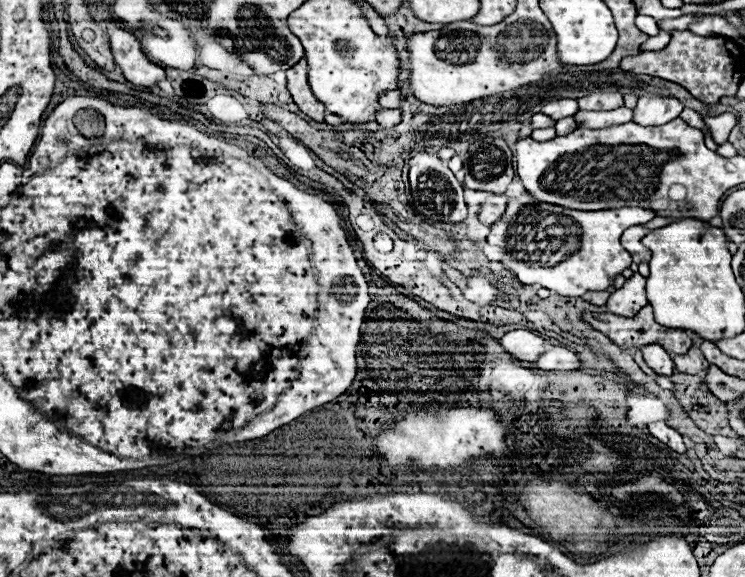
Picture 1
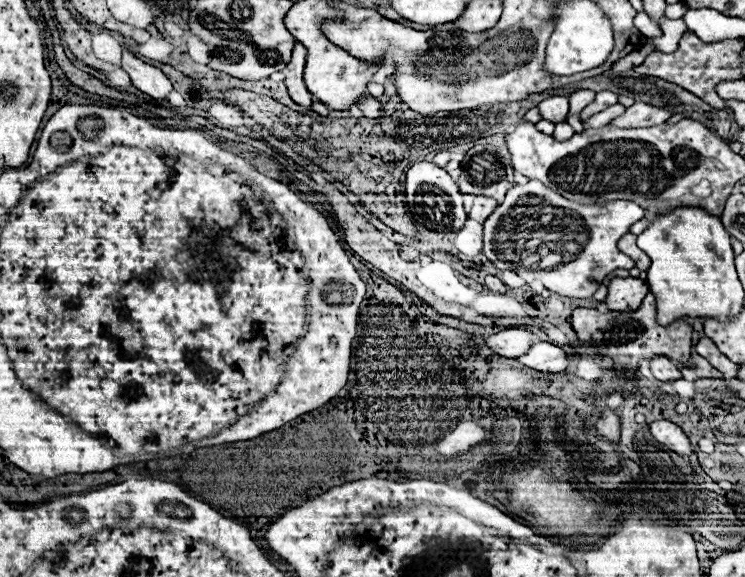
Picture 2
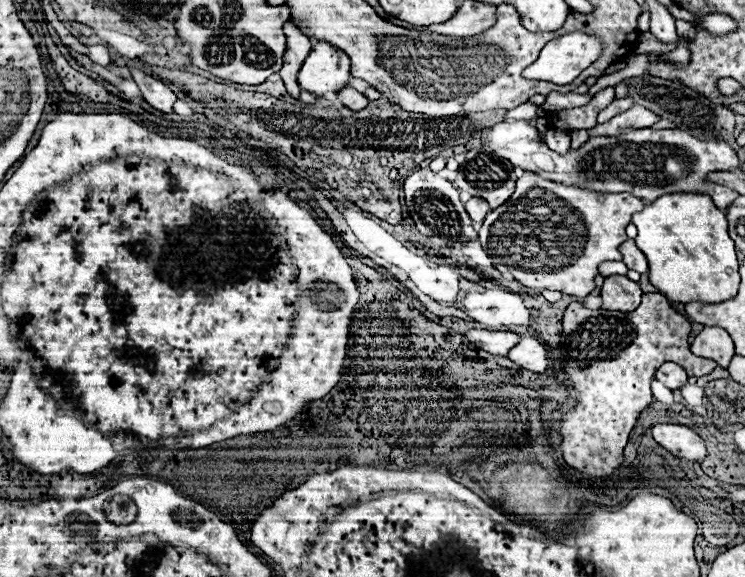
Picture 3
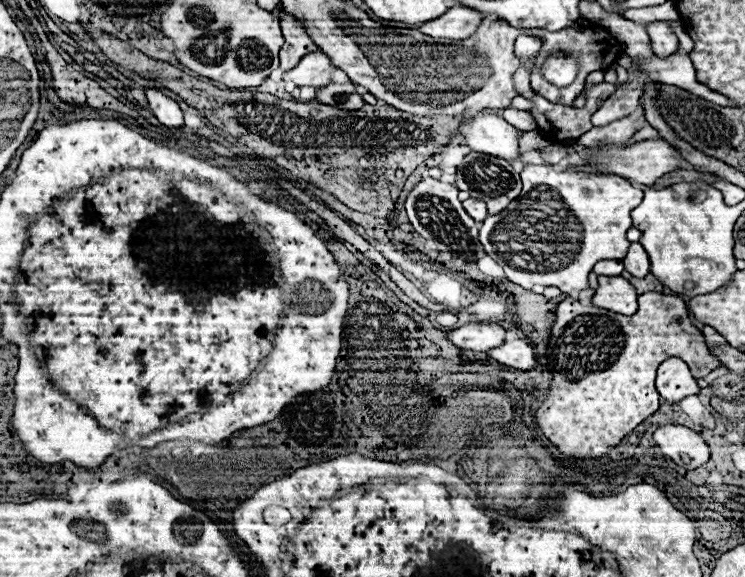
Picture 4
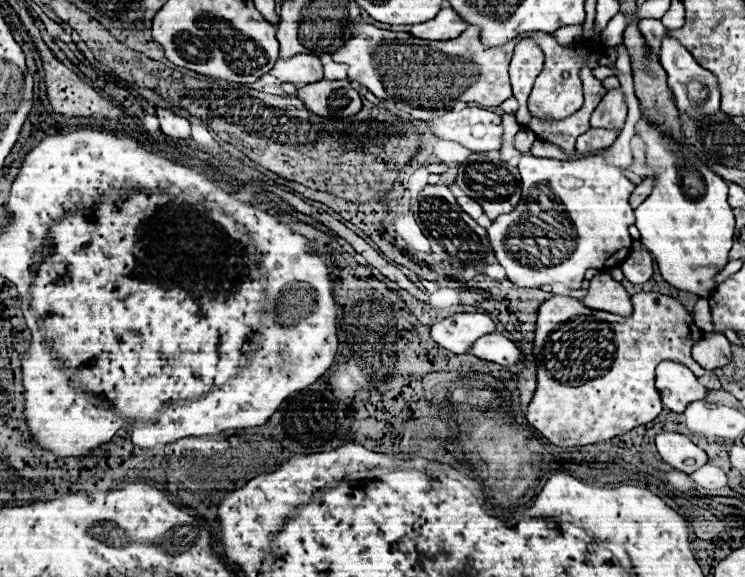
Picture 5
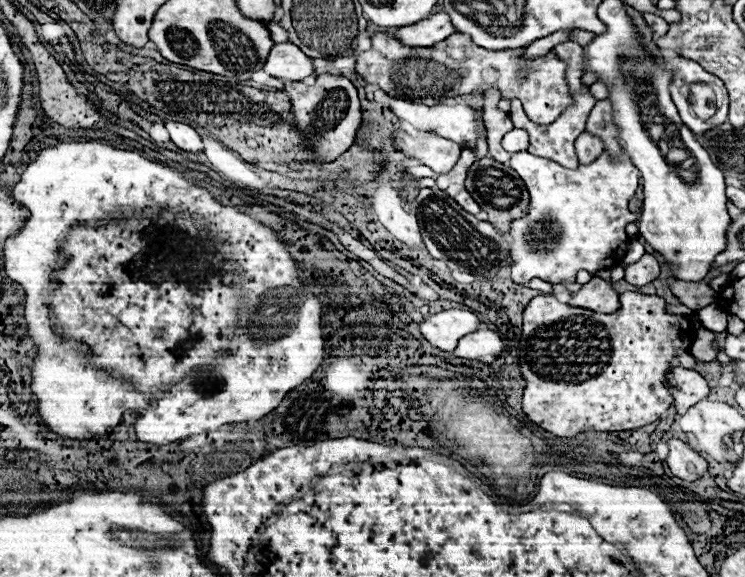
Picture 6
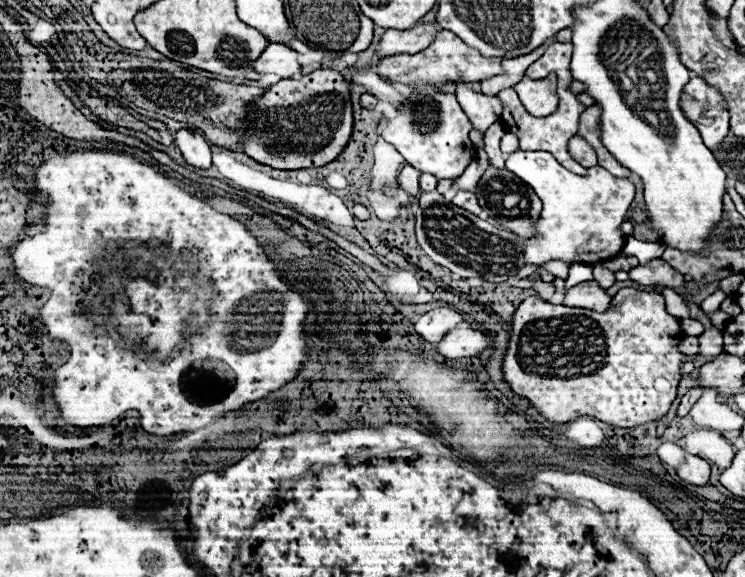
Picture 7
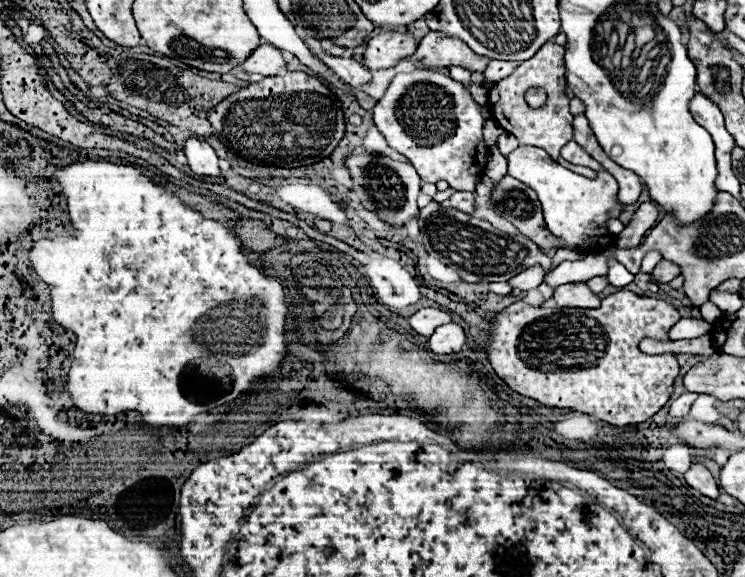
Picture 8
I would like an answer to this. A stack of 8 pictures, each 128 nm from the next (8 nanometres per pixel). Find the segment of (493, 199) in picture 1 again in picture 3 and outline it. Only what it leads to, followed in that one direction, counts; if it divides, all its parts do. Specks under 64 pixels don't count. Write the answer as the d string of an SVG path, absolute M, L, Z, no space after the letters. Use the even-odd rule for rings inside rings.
M470 198L470 200L466 202L466 212L470 214L470 218L472 218L476 224L482 224L482 220L484 220L484 216L486 216L488 210L490 210L490 208L488 208L488 202L482 200L482 198Z

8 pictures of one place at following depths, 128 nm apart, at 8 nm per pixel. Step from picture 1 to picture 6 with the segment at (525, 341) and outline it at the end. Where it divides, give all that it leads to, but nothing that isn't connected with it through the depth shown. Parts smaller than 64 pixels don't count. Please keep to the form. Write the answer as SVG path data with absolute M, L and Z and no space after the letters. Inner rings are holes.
M450 308L432 314L424 322L420 322L422 336L436 348L444 352L452 352L456 348L456 340L480 328L480 320L472 310Z

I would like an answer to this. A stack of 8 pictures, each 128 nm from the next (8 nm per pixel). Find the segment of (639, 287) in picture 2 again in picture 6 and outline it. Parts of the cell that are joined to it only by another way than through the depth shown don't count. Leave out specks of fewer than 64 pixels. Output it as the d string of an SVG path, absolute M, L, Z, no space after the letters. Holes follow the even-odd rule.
M594 276L588 284L584 284L568 302L570 306L578 306L578 308L588 308L594 312L602 312L602 314L612 314L618 310L620 302L618 302L618 294L614 292L612 284L608 284L606 280Z

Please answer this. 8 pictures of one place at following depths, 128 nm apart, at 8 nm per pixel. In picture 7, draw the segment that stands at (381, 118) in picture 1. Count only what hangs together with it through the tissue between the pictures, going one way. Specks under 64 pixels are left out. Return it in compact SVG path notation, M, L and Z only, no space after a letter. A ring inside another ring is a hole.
M314 70L298 78L286 78L248 102L244 140L240 148L252 160L278 168L300 170L332 162L352 134L350 82L336 70Z

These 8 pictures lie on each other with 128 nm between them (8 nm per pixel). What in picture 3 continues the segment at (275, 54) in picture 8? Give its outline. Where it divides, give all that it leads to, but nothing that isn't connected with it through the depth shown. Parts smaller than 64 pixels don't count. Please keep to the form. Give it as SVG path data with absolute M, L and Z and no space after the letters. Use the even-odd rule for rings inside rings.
M312 40L312 52L304 60L298 72L298 84L302 90L316 96L336 94L348 84L350 60L344 52L330 44Z

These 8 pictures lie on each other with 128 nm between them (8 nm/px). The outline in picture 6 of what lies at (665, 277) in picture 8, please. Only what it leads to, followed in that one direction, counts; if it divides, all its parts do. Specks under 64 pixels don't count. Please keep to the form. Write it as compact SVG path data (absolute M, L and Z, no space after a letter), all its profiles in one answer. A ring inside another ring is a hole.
M644 254L636 264L626 266L626 282L634 286L644 286L660 276L660 262L652 254ZM676 280L676 296L684 306L688 306L692 310L700 310L700 308L704 308L704 306L714 302L716 292L704 282Z

